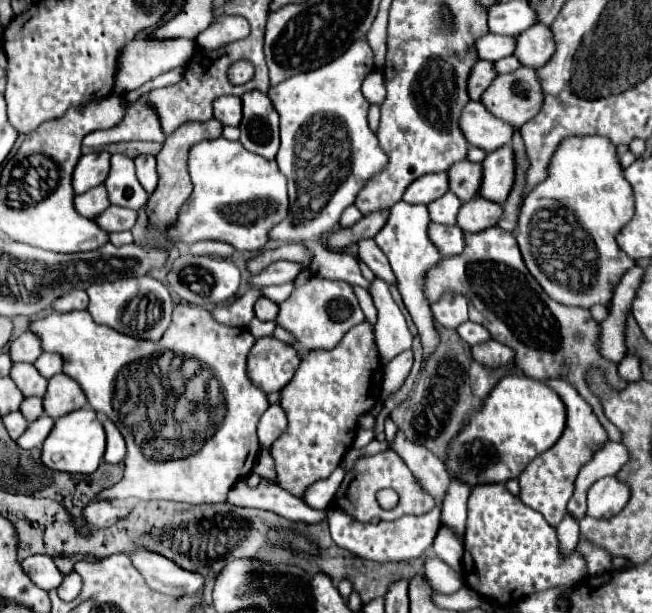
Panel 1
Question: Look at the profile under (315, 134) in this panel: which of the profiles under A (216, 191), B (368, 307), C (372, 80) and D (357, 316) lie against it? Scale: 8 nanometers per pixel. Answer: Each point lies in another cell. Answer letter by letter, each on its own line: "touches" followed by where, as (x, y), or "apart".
A: touches (287, 195)
B: touches (362, 287)
C: touches (361, 87)
D: touches (333, 280)

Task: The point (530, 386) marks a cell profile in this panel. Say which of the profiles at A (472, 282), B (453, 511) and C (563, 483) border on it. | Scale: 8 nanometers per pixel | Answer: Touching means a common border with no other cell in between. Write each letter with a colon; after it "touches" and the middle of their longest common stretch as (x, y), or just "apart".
A: touches (530, 376)
B: touches (461, 480)
C: touches (560, 435)

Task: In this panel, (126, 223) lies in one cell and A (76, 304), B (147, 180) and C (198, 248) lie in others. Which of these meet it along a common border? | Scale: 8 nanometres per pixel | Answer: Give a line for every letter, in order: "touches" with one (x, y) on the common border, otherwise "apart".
A: apart
B: apart
C: apart

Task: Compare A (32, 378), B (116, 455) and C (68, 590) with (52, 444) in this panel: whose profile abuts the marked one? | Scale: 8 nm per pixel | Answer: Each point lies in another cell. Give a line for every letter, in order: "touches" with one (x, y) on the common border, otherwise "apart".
A: apart
B: touches (105, 438)
C: apart

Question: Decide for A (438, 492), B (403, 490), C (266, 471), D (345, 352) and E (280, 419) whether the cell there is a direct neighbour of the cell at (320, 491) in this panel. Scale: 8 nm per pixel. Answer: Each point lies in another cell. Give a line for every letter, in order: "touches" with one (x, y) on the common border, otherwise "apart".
A: touches (344, 466)
B: touches (337, 488)
C: apart
D: touches (322, 479)
E: apart

